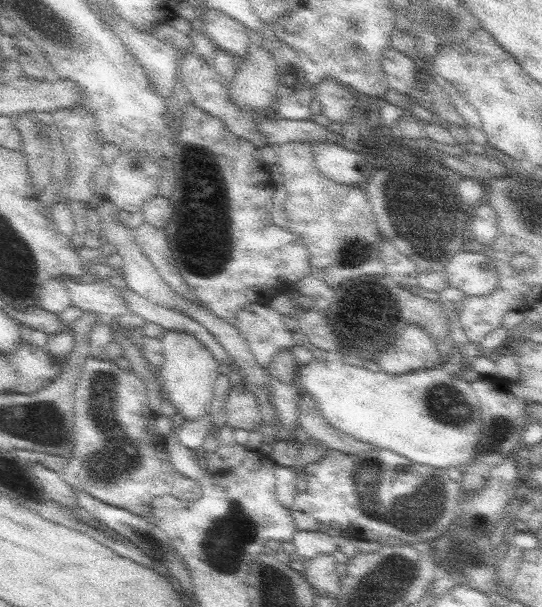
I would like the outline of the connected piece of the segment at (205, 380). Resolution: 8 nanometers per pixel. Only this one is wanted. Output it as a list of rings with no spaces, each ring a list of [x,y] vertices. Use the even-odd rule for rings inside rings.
[[[166,330],[162,336],[162,350],[164,350],[164,364],[158,372],[162,392],[166,394],[166,402],[170,402],[184,420],[198,420],[210,412],[210,404],[214,400],[214,384],[218,374],[220,362],[216,356],[194,336],[180,330]]]

